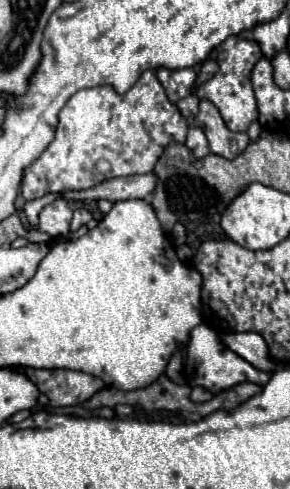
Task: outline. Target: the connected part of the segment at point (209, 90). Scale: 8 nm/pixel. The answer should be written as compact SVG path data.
M239 37L225 39L219 45L219 57L217 57L219 71L215 73L213 79L199 85L197 91L195 91L199 99L211 101L219 109L225 125L231 131L247 131L249 125L257 119L257 101L255 101L255 95L253 95L249 75L251 75L251 69L255 67L255 63L261 57L263 57L261 49L259 49L259 45L255 41L247 41L247 39L239 39Z

